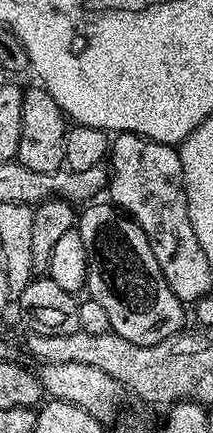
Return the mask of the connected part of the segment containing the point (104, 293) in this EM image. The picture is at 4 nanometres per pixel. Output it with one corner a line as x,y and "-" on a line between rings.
87,204
83,208
86,210
77,214
76,228
86,252
85,288
90,289
89,296
104,307
112,332
137,345
155,345
174,333
183,332
185,325
182,324
186,321
186,313
182,310
185,309
184,302
172,295
172,287
168,287
168,279
164,279
164,271
160,271
160,263
156,263
156,255
152,255
152,247
144,231
113,204
98,204

